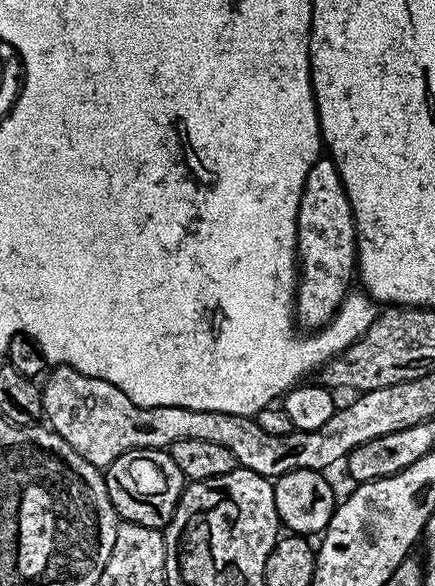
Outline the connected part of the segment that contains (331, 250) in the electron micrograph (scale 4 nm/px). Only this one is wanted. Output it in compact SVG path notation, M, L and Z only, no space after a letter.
M330 158L314 162L304 180L304 193L298 206L296 223L296 254L298 257L298 295L295 319L304 330L324 327L349 295L348 283L357 271L356 227L342 178Z

